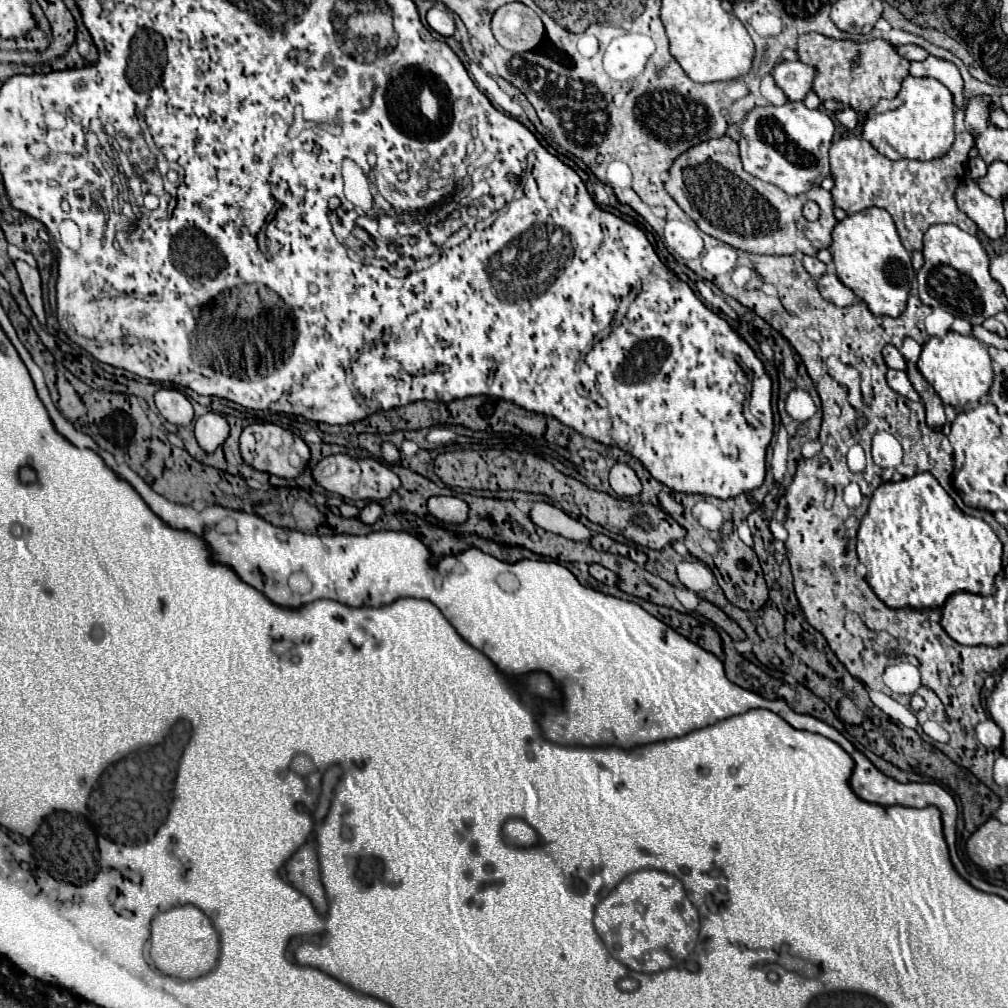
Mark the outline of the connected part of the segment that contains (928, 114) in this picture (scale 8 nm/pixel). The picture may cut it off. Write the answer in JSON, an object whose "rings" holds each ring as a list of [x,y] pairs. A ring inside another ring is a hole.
{"rings":[[[904,77],[894,99],[882,99],[866,123],[862,137],[888,159],[936,159],[948,153],[954,143],[954,103],[952,93],[932,77]]]}

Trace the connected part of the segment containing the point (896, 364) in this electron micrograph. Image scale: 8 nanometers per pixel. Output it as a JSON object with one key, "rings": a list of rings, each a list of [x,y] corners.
{"rings":[[[886,345],[884,347],[884,351],[882,351],[882,355],[884,355],[884,361],[886,361],[886,365],[890,367],[890,369],[906,369],[906,359],[902,357],[902,353],[898,351],[898,347],[894,347],[894,345]]]}

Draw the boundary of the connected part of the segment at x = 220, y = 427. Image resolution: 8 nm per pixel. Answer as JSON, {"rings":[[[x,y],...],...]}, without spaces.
{"rings":[[[204,413],[196,419],[194,425],[194,433],[196,433],[196,441],[198,445],[206,451],[206,453],[214,453],[218,447],[224,445],[224,441],[230,435],[230,425],[226,421],[224,415],[220,413]]]}

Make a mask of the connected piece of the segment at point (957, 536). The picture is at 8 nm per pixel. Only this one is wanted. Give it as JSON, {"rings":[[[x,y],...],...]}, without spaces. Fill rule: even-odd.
{"rings":[[[918,473],[898,483],[890,481],[874,491],[868,513],[860,521],[856,549],[860,563],[868,567],[868,585],[890,609],[942,607],[956,591],[992,595],[994,577],[1002,571],[1002,543],[994,529],[986,521],[962,513],[930,473]]]}

